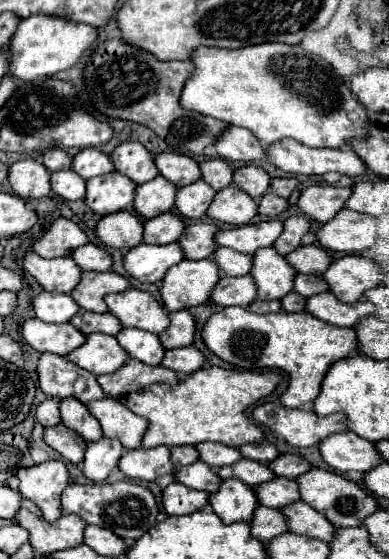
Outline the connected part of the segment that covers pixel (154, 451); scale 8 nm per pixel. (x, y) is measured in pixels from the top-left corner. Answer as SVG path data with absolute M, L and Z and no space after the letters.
M156 446L156 448L136 448L126 450L126 454L120 458L120 470L128 478L154 482L160 476L174 476L176 468L170 462L170 448L168 446Z

